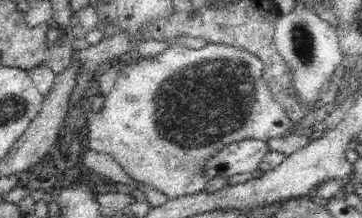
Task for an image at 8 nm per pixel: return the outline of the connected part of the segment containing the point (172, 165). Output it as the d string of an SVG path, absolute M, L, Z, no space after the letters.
M207 44L204 47L200 47L200 49L189 49L184 46L174 45L153 57L144 57L143 60L137 63L123 66L117 75L113 88L104 98L102 109L97 114L92 111L86 114L87 120L85 123L86 131L88 131L86 133L88 135L88 147L90 150L98 153L111 155L122 166L128 177L132 177L133 180L140 183L150 185L152 188L166 194L168 200L184 197L184 195L192 195L192 193L200 193L205 190L209 181L203 170L205 161L225 145L246 138L266 141L289 133L292 122L284 113L282 106L274 104L274 98L269 91L269 85L264 81L263 67L263 61L254 56L254 54L250 54L250 52L242 49L228 47L224 44Z

